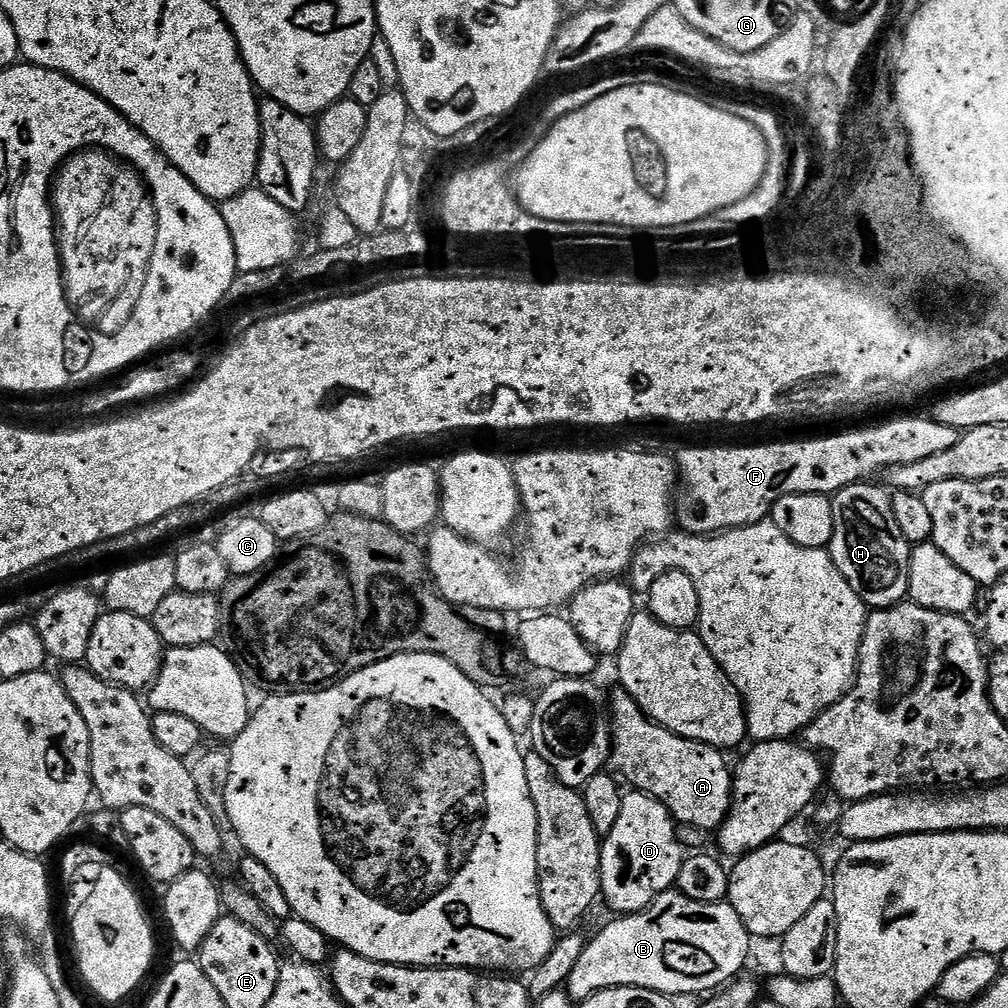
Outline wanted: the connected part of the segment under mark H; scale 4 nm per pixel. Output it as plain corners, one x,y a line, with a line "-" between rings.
861,482
846,486
842,491
835,493
832,505
834,506
834,534
830,551
832,560
838,570
854,586
857,594
863,598
869,609
879,610
893,608
908,596
908,575
912,561
913,545
902,538
902,530
898,530
898,522
894,518
892,497
883,487
875,488
875,483

